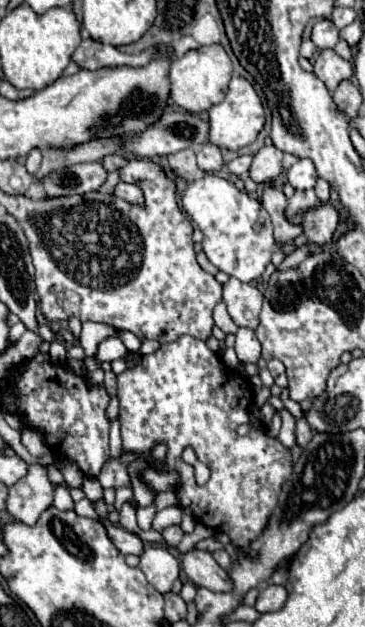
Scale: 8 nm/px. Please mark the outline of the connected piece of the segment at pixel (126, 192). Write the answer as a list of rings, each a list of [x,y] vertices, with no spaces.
[[[118,183],[114,189],[114,197],[120,197],[120,199],[130,201],[130,203],[142,203],[144,201],[142,191],[136,185],[128,185],[128,183]]]

